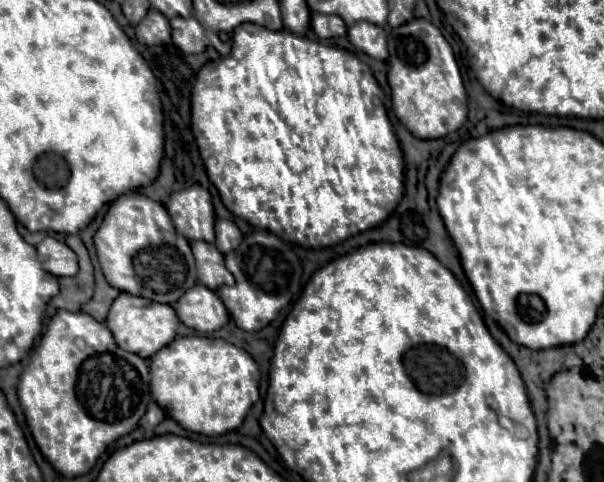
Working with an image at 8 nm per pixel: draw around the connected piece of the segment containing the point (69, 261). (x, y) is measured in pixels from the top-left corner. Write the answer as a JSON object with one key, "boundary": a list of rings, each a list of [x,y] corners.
{"boundary":[[[44,237],[38,243],[38,261],[44,271],[48,271],[54,277],[74,277],[78,273],[78,259],[66,243],[54,239],[54,237]]]}

